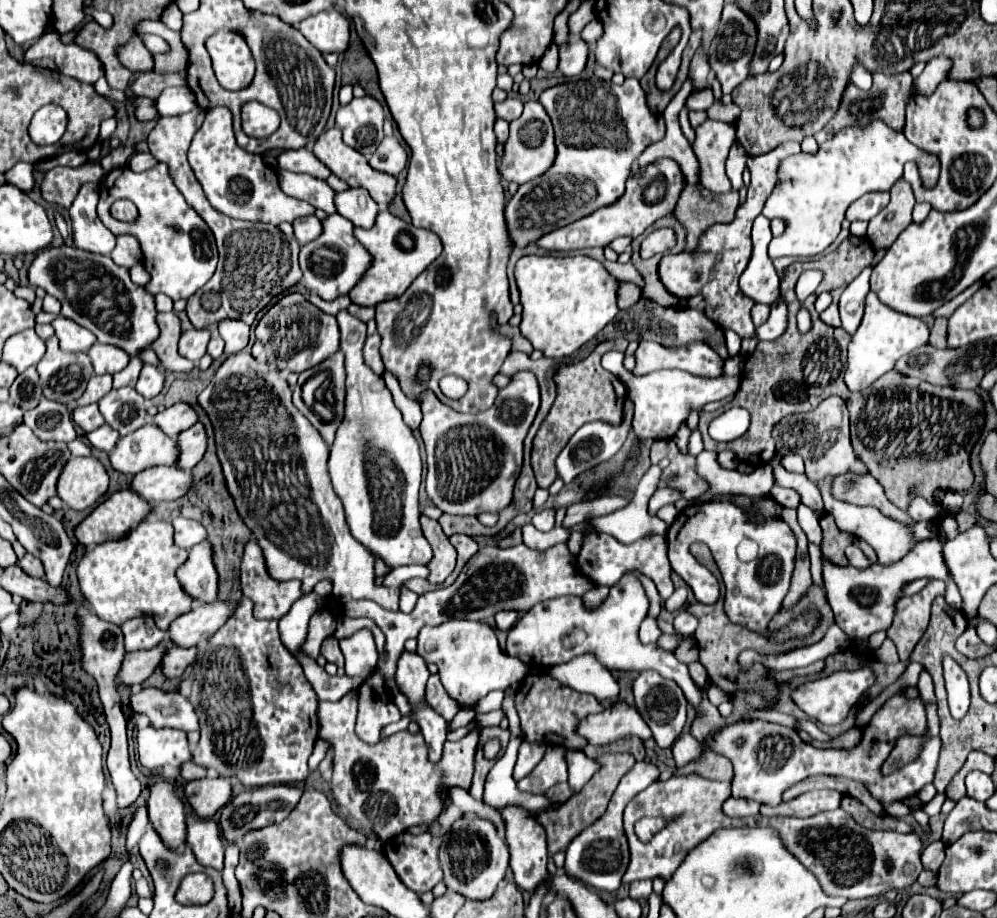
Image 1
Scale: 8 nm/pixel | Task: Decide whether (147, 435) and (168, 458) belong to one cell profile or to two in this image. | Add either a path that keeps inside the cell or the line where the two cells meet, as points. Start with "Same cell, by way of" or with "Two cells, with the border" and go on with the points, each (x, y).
Same cell, by way of (157, 446)

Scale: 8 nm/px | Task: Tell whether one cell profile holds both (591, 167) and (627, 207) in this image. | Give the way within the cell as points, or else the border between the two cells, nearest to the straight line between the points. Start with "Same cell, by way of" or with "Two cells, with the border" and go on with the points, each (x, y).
Two cells, with the border (595, 213), (596, 210), (604, 206), (611, 206), (614, 202), (619, 201), (620, 196), (624, 193), (631, 170)

